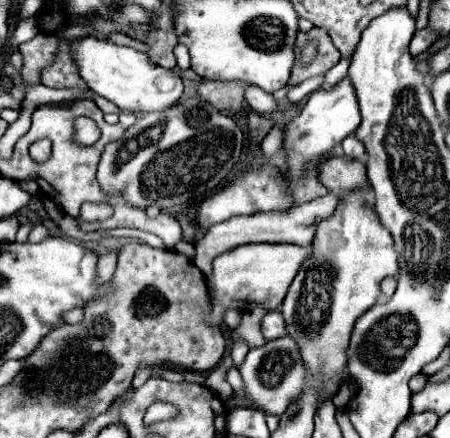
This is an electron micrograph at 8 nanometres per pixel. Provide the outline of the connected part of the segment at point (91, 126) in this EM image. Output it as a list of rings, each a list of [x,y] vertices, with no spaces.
[[[79,116],[77,118],[77,144],[79,146],[91,146],[99,140],[101,132],[95,124],[95,120],[87,118],[87,116]]]

